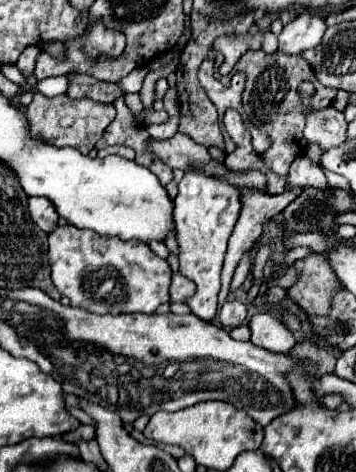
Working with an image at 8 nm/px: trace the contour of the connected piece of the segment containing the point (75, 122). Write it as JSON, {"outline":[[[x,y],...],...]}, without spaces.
{"outline":[[[35,92],[33,102],[27,106],[27,116],[31,122],[31,136],[37,136],[41,142],[45,144],[53,144],[53,146],[73,146],[83,154],[89,154],[97,140],[103,136],[105,128],[109,126],[109,122],[115,116],[115,108],[113,104],[101,104],[101,102],[93,102],[89,98],[69,98],[67,94],[59,94],[53,98],[41,96],[39,92]]]}

